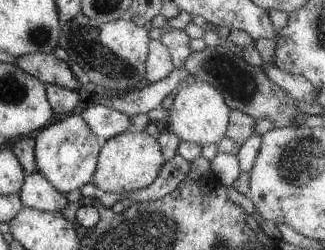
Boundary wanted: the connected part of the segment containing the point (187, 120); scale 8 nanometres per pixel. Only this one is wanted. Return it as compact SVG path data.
M195 80L176 91L169 103L168 125L172 133L182 141L190 141L203 147L210 143L218 144L225 137L231 109L226 105L224 96L213 85Z

